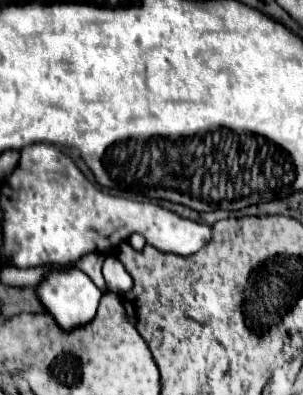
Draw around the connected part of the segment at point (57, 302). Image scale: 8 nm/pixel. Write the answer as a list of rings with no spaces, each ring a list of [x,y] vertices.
[[[67,269],[67,271],[51,271],[39,285],[37,285],[37,295],[43,303],[43,307],[53,313],[55,321],[63,329],[75,329],[79,325],[85,325],[91,321],[91,315],[97,311],[97,305],[103,297],[103,291],[93,285],[93,281],[79,269]]]

